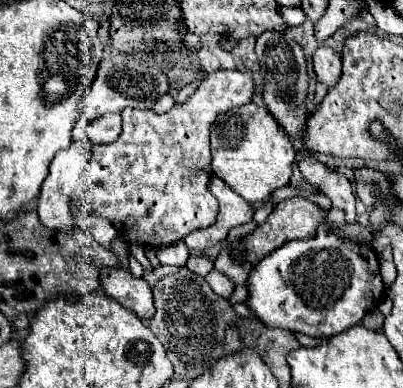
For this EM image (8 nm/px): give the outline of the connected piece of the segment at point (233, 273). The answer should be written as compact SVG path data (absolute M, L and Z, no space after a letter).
M296 196L296 198L288 198L288 200L278 202L276 208L272 210L272 214L266 218L266 222L260 224L254 232L246 234L244 238L240 238L240 240L236 240L236 242L228 242L228 244L220 250L220 254L218 254L218 258L216 258L216 262L214 262L214 266L216 266L216 270L220 270L222 274L226 274L236 286L244 286L246 280L248 280L248 276L250 276L250 272L252 272L252 268L254 268L264 256L268 256L270 252L274 252L276 248L284 246L286 242L290 242L290 240L294 240L294 238L298 238L298 240L310 238L310 236L316 232L316 226L318 226L326 216L328 216L334 224L340 226L340 232L342 232L344 238L354 240L354 242L366 242L366 244L372 242L372 238L374 238L374 226L370 226L370 224L368 224L368 226L358 226L358 224L350 224L350 226L348 226L348 224L344 222L344 210L340 210L340 208L336 208L336 206L330 206L330 210L324 210L324 208L320 208L318 204L314 204L314 202L310 202L310 200L302 198L302 196Z

